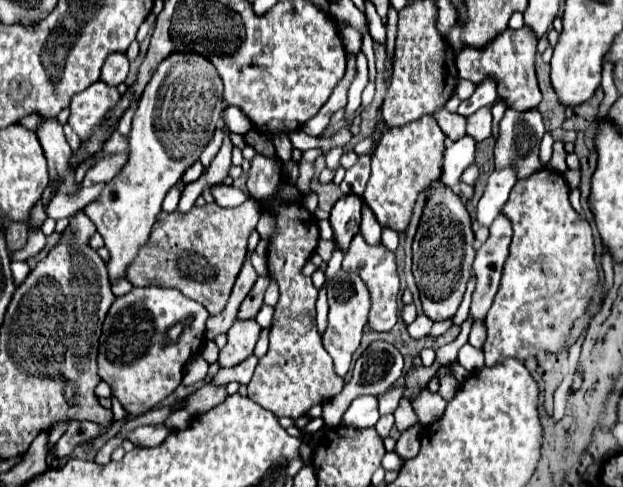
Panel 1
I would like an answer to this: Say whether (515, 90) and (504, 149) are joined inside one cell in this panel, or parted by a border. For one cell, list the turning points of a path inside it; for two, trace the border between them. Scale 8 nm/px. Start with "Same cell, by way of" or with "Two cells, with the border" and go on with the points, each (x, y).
Two cells, with the border (508, 106), (512, 107), (514, 110), (518, 110), (519, 113), (524, 113), (526, 110), (534, 110), (534, 108), (537, 108)

